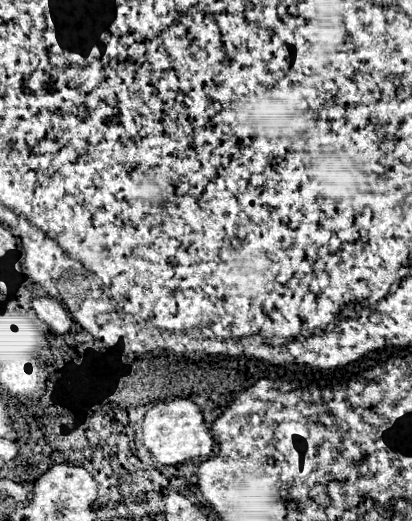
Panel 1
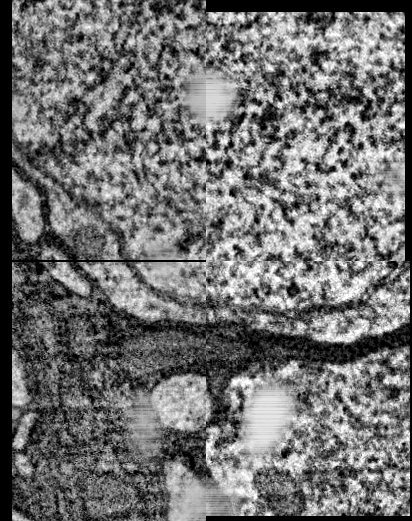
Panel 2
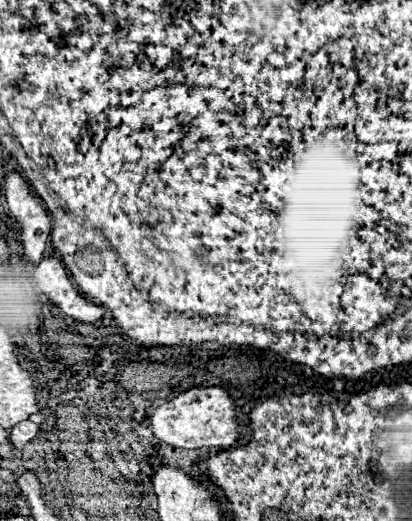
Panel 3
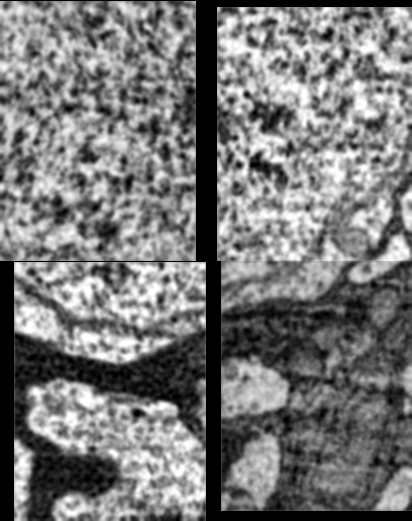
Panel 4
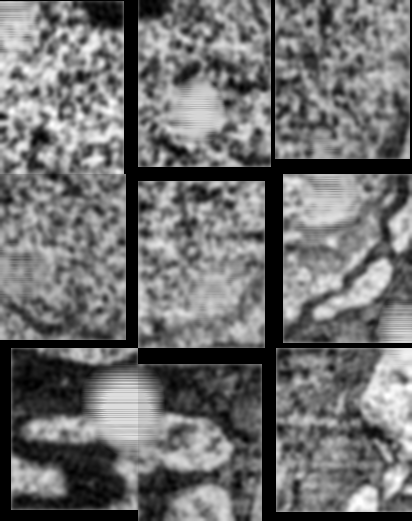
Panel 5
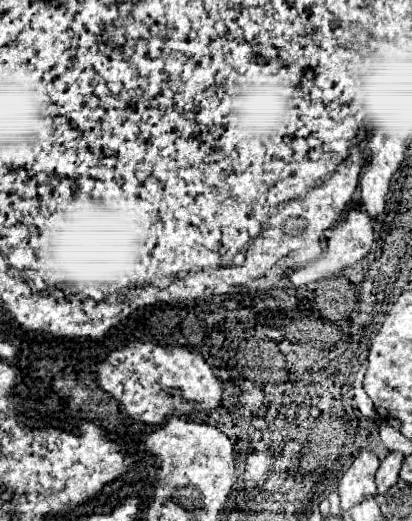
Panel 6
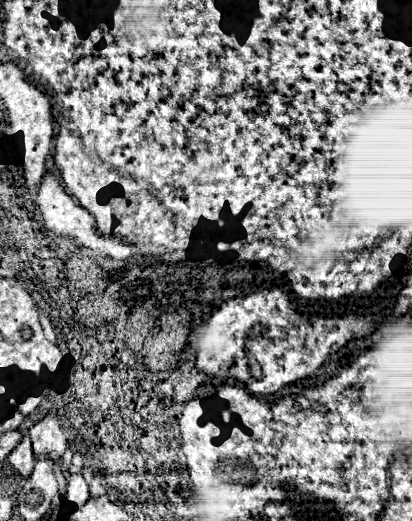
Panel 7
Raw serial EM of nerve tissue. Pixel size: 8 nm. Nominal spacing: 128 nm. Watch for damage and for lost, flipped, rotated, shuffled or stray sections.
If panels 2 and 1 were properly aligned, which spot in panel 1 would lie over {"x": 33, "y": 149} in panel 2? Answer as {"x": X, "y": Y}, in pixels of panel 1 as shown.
{"x": 12, "y": 192}

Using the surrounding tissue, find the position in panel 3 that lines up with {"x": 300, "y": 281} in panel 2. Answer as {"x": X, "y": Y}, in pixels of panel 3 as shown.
{"x": 306, "y": 308}

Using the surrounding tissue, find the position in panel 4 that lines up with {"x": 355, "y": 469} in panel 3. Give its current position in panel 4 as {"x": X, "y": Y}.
{"x": 83, "y": 441}

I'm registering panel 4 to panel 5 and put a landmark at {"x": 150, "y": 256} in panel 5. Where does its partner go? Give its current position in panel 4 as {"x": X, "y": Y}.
{"x": 173, "y": 220}

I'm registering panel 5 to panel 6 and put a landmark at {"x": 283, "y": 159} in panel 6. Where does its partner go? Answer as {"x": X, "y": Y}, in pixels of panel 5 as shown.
{"x": 292, "y": 193}

